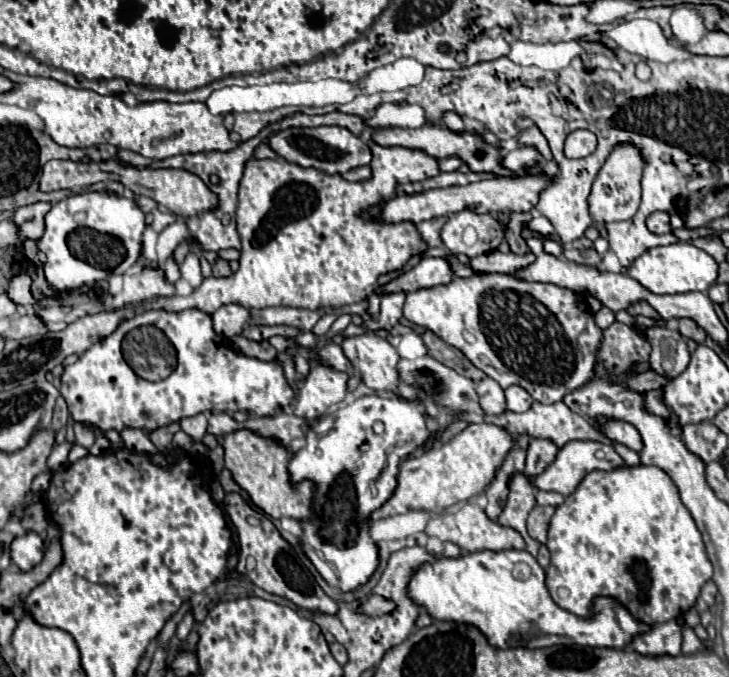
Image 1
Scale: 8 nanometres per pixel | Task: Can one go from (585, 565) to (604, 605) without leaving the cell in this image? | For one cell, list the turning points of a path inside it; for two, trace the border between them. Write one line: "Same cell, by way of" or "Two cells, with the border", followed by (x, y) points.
Two cells, with the border (589, 617), (592, 615), (592, 600), (596, 596), (611, 596), (612, 598), (618, 599), (619, 603), (622, 603), (624, 607)

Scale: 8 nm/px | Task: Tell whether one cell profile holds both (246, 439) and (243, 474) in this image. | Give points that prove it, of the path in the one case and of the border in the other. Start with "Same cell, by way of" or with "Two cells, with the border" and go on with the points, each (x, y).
Same cell, by way of (246, 457)

